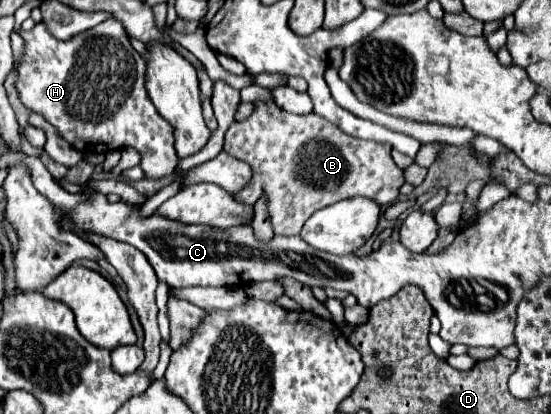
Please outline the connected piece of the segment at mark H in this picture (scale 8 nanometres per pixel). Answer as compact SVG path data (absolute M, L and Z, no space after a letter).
M105 20L67 42L55 40L43 24L35 24L29 32L19 30L19 34L25 40L25 54L17 70L17 88L27 108L45 116L79 152L101 154L135 148L141 154L139 166L145 178L173 174L179 162L173 146L173 126L157 114L149 100L145 90L145 60L129 44L129 36L119 20Z

